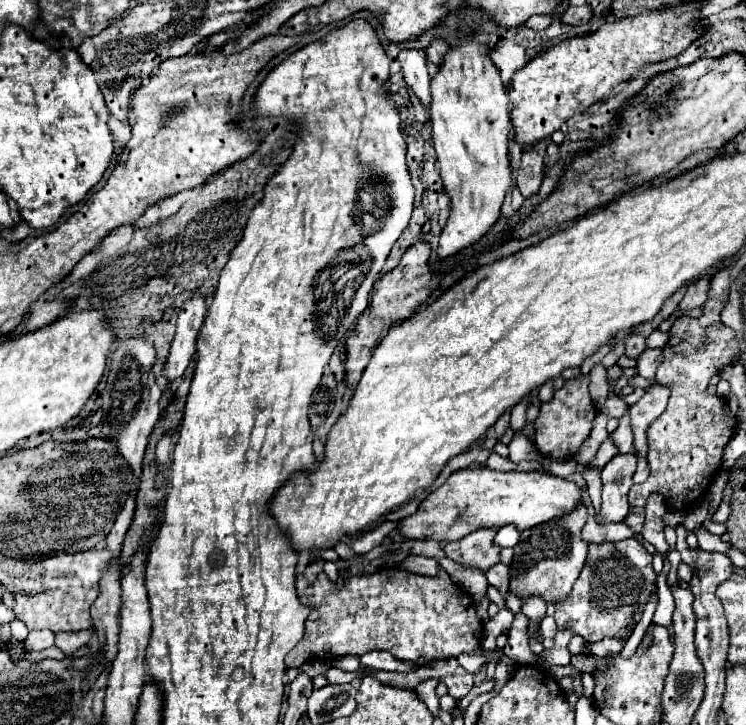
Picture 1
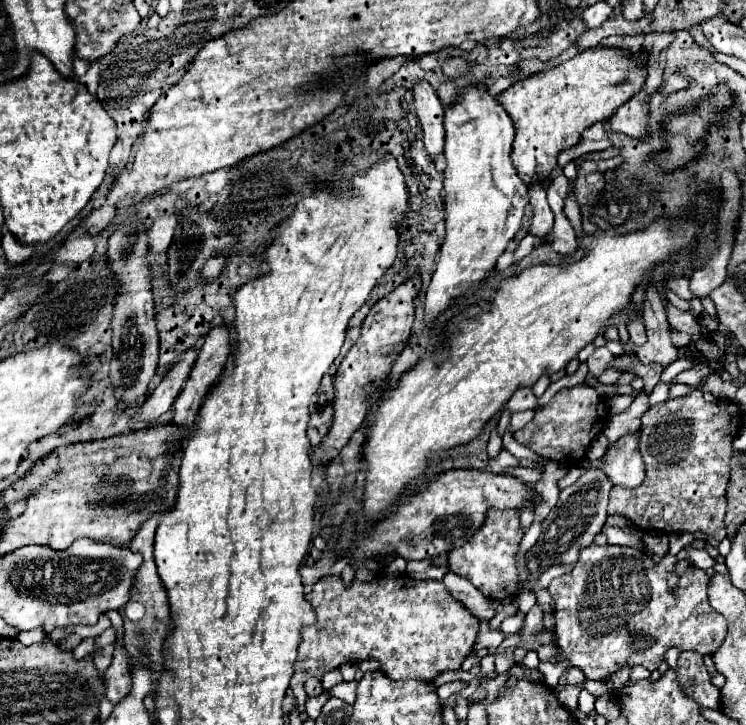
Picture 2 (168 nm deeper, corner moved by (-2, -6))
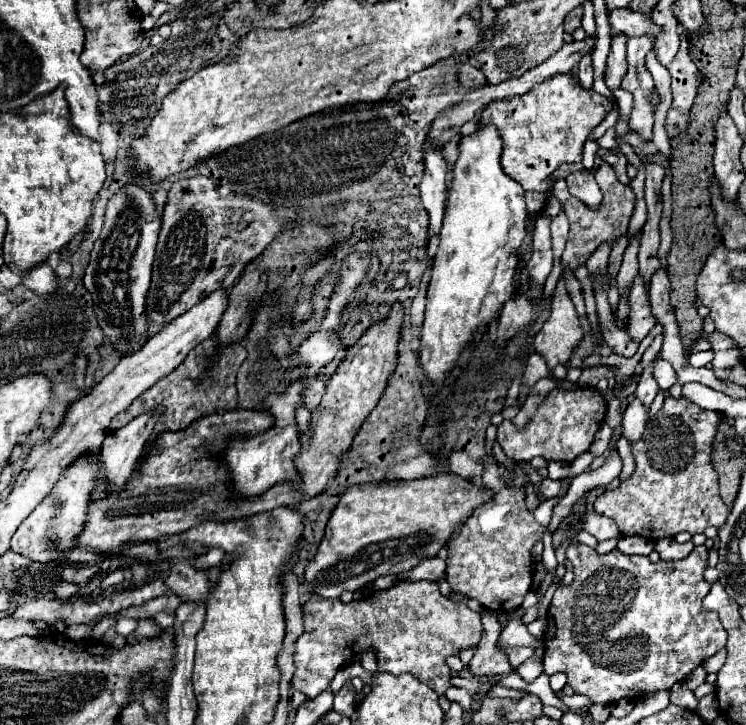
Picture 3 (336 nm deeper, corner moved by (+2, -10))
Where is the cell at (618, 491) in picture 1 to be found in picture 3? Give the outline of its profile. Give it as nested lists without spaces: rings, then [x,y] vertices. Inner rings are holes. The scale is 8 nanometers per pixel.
[[[638,400],[630,402],[628,408],[626,408],[626,412],[624,412],[624,422],[622,422],[624,432],[622,432],[622,436],[624,436],[630,444],[638,442],[640,436],[642,436],[642,432],[644,432],[646,420],[648,420],[648,410],[646,410],[644,406],[640,406]]]

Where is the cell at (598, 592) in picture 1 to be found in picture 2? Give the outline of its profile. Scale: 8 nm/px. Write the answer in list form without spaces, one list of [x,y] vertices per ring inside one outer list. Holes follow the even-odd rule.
[[[590,544],[582,548],[574,570],[554,578],[548,588],[548,592],[554,598],[554,616],[556,616],[554,646],[558,648],[560,654],[552,658],[552,662],[566,660],[570,662],[570,666],[580,668],[586,680],[606,682],[614,672],[618,672],[624,666],[640,664],[650,672],[658,670],[668,648],[678,648],[680,652],[694,650],[702,656],[714,654],[724,642],[728,622],[708,604],[706,588],[710,578],[706,576],[704,570],[688,568],[684,574],[678,574],[676,588],[668,588],[666,580],[668,574],[676,574],[676,562],[678,562],[676,556],[666,554],[656,564],[642,550],[624,546]]]

